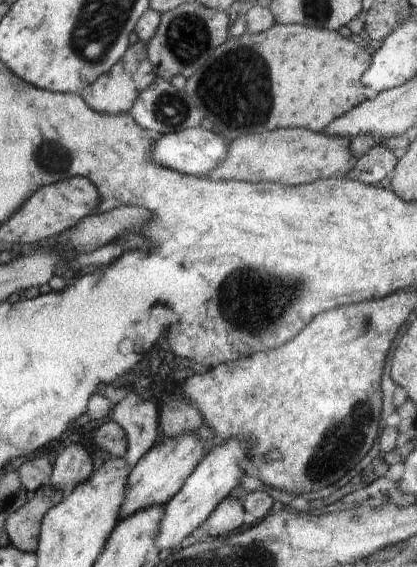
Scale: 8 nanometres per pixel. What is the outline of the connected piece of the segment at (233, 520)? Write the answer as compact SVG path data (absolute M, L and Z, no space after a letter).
M237 496L227 498L216 508L213 514L202 523L201 529L207 529L209 535L224 535L237 531L243 525L243 515L245 515L244 505Z

